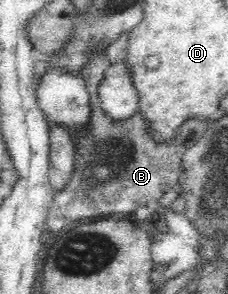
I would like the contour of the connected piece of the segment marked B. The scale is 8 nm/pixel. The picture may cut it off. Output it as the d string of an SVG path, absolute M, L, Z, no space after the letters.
M100 53L96 61L80 71L92 102L90 137L77 139L75 135L70 136L72 143L78 144L75 147L74 174L71 182L56 193L47 209L46 237L52 233L56 237L58 229L63 229L76 219L98 219L98 215L108 213L130 215L138 207L148 205L152 199L160 199L178 184L178 177L182 173L182 154L205 132L207 123L190 119L184 121L174 140L158 143L151 138L146 120L139 113L128 121L114 123L104 113L99 102L99 86L108 66L105 53Z

